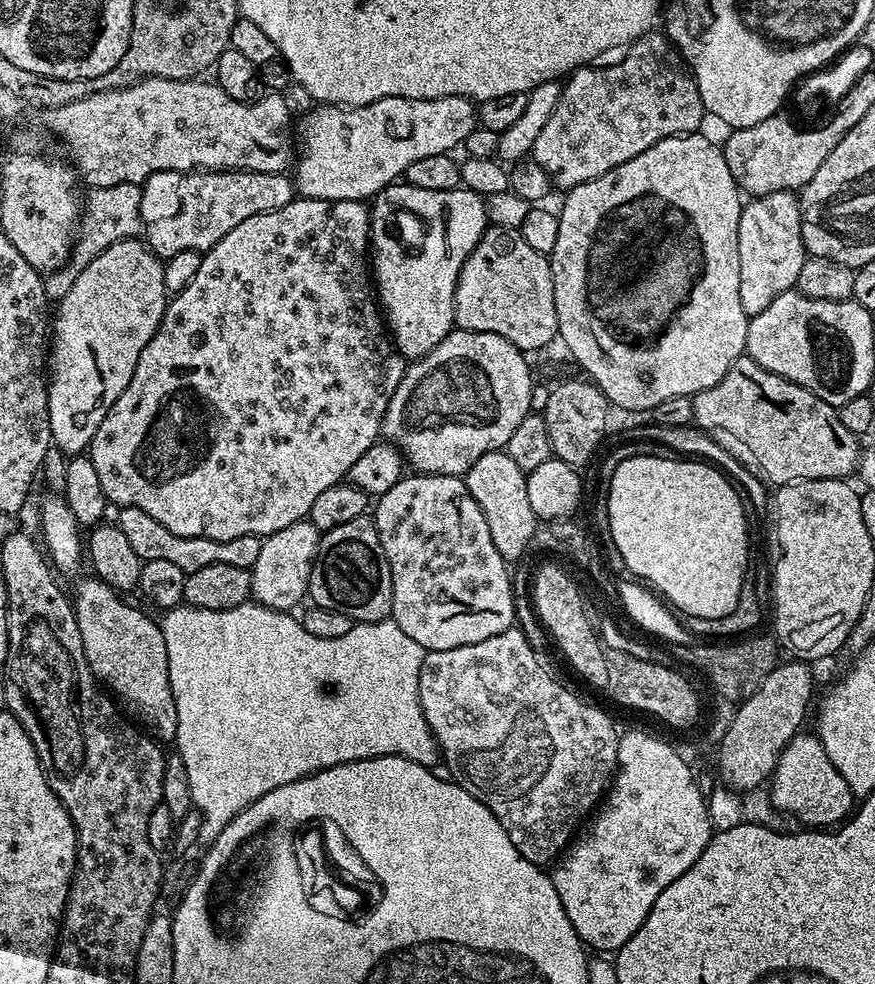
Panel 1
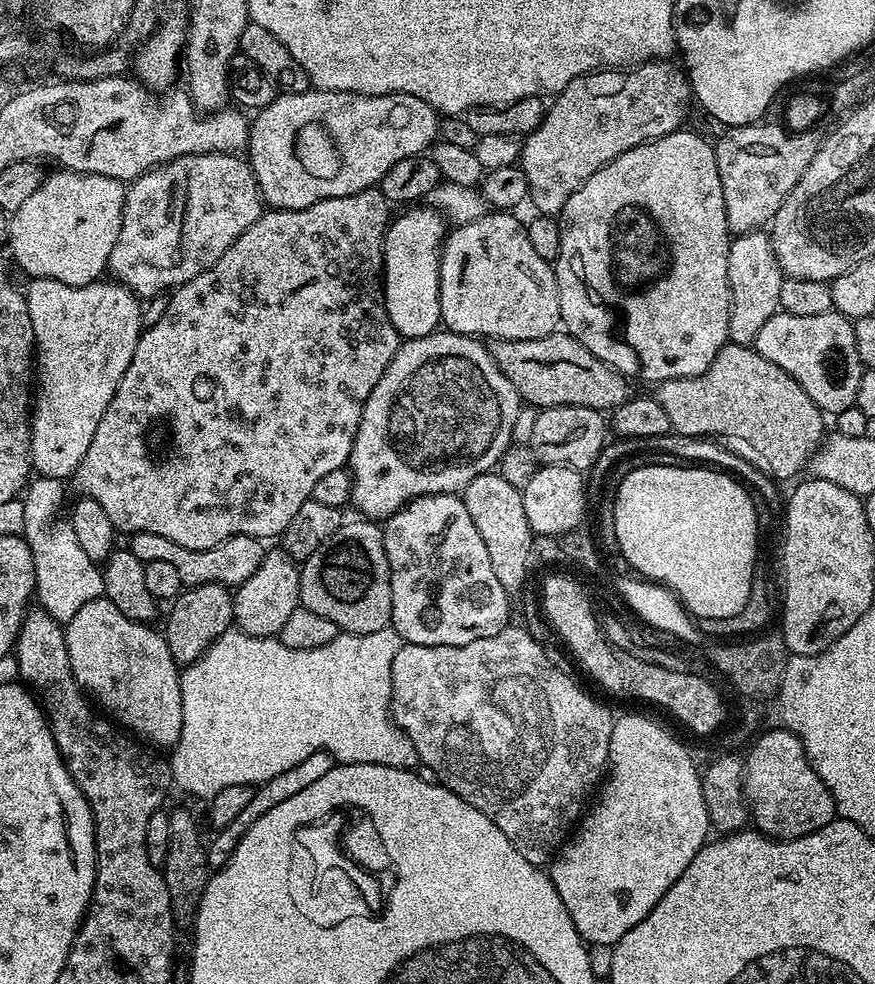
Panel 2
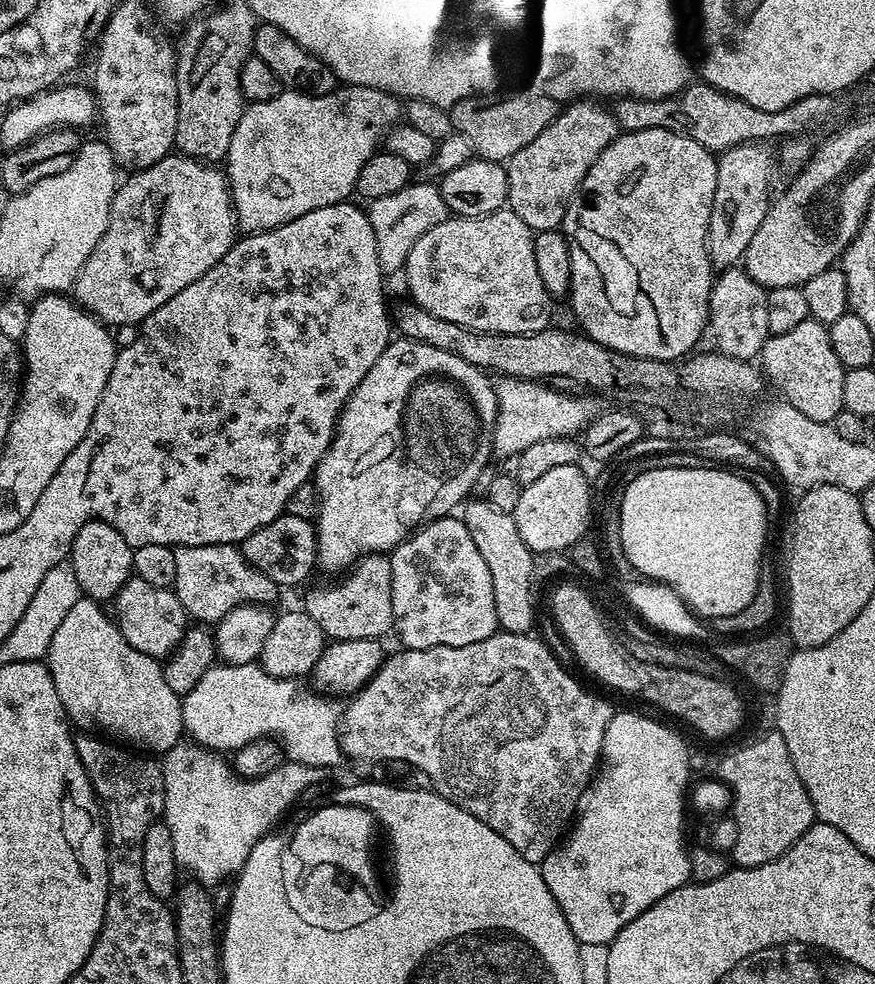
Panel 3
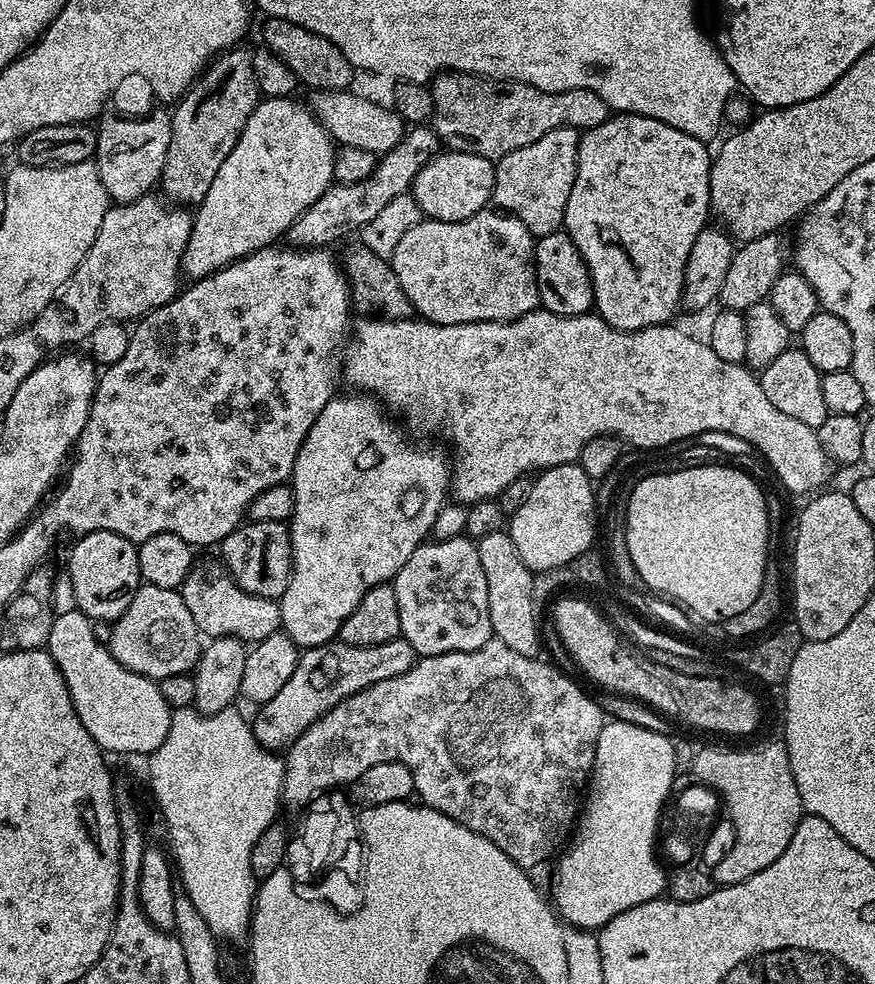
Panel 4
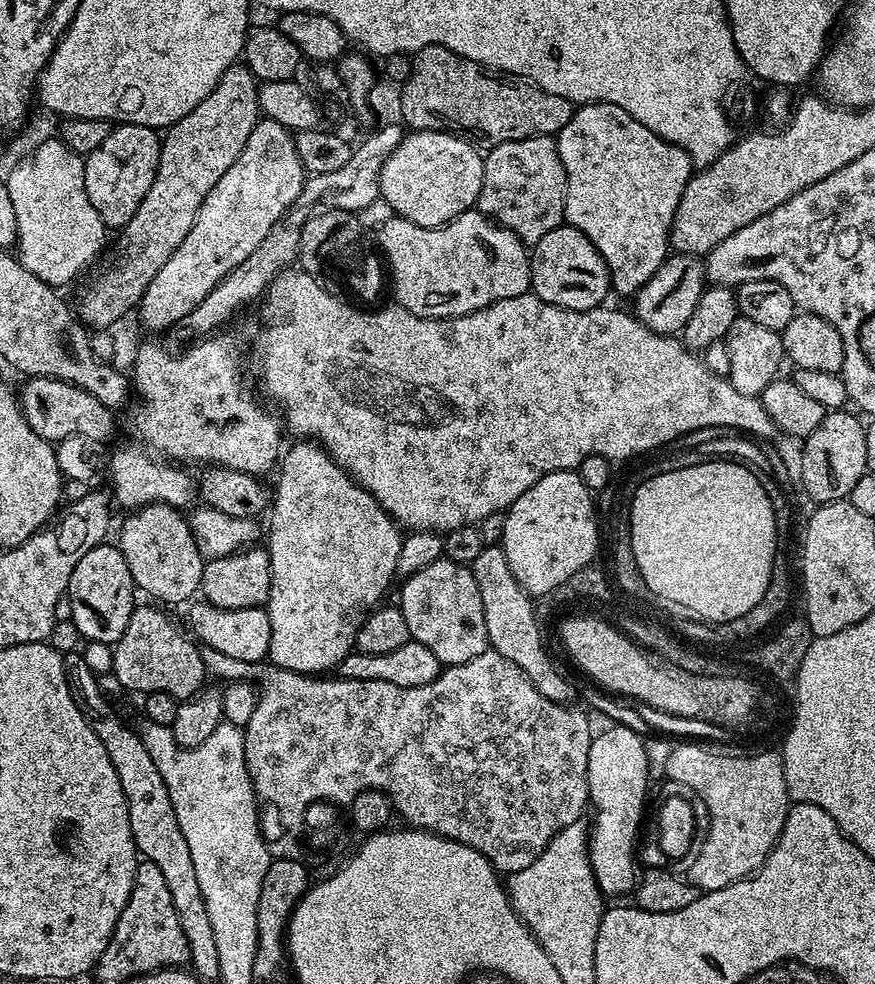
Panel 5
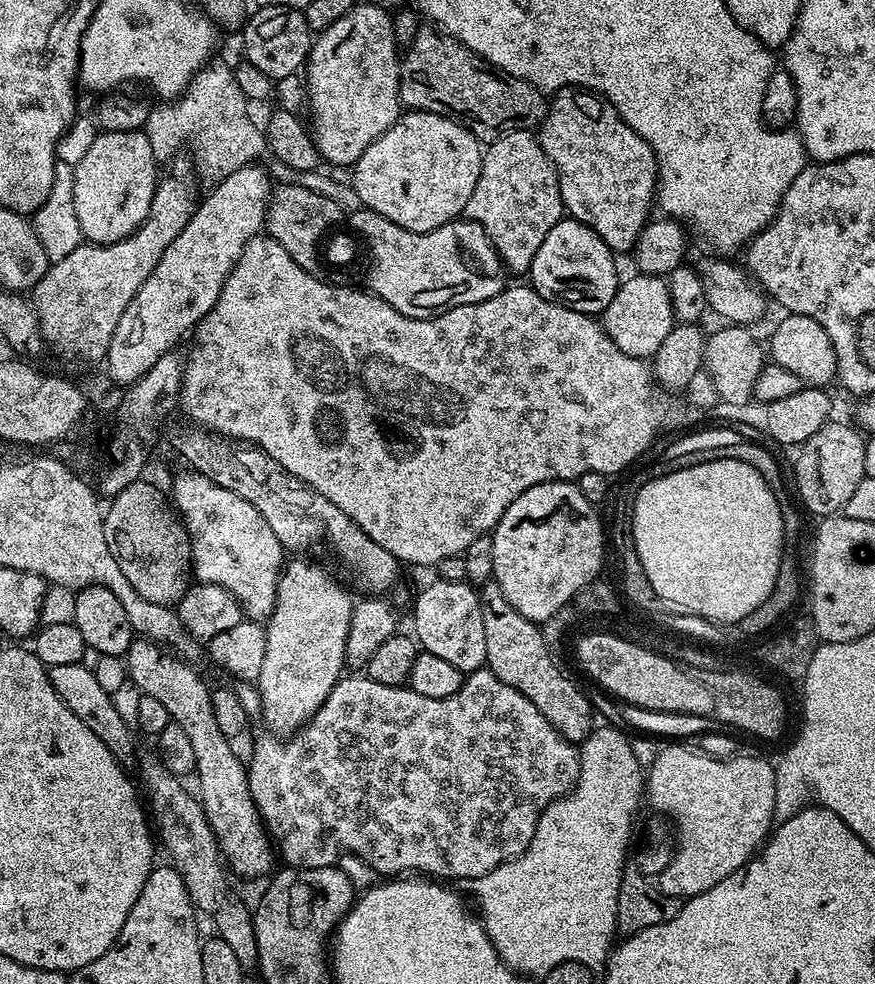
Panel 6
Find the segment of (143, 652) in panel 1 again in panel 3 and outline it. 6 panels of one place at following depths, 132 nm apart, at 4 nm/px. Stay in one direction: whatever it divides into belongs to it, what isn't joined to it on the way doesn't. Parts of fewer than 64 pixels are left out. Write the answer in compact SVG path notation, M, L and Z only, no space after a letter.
M81 598L67 611L66 618L50 637L46 663L54 678L54 690L58 690L58 698L62 698L64 712L77 729L103 734L148 754L169 752L185 735L182 697L170 690L161 661L142 654L142 650L134 650L134 646L122 638L119 623L100 608L103 607L97 601Z

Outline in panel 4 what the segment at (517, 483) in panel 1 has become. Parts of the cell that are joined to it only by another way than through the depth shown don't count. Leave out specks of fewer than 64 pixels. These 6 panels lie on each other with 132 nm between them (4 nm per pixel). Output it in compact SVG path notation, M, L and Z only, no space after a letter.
M507 531L486 534L486 538L475 541L475 546L488 583L486 598L490 602L490 626L493 637L506 642L510 650L518 650L518 654L539 657L542 652L541 626L532 623L531 611L534 608L532 597L534 574L516 553L512 537Z

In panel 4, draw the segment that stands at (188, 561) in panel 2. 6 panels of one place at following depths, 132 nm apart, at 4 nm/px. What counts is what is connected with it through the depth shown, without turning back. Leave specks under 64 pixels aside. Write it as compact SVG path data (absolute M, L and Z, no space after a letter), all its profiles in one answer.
M197 559L178 591L182 602L186 602L186 610L190 610L190 618L194 618L194 626L205 637L233 636L245 645L255 646L260 640L270 638L270 634L281 631L279 603L242 590L219 559Z

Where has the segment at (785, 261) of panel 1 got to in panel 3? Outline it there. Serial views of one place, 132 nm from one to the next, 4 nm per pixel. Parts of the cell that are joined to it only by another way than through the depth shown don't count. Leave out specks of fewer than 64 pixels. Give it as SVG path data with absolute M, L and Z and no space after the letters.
M743 267L723 269L713 279L708 303L708 328L716 339L715 347L721 356L755 361L762 346L768 341L770 325L766 315L767 291L754 278L750 278Z

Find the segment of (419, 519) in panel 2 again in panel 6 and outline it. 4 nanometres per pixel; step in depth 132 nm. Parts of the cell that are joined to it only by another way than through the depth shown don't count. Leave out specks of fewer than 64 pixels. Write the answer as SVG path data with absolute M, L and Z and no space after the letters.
M429 580L429 584L417 594L412 604L412 624L416 627L414 636L419 647L450 662L450 666L458 666L462 673L477 672L488 663L479 591L471 583L462 580Z

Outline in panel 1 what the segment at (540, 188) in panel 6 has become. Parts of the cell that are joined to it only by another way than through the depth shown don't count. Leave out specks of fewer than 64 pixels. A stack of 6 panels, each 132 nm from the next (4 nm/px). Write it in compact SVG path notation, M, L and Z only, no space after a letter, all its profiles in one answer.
M653 30L639 40L633 40L627 52L628 57L617 64L608 64L605 68L585 66L576 69L561 87L557 106L546 126L539 131L530 155L542 170L546 170L557 189L567 190L582 182L590 182L614 170L614 166L622 166L622 162L638 158L642 150L650 150L650 146L654 146L654 142L662 142L662 138L690 136L701 131L700 123L706 120L706 113L696 79L667 35Z

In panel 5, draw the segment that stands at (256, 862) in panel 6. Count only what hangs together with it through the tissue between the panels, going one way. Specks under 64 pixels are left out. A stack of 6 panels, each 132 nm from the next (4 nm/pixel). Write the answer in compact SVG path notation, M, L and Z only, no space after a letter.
M143 604L133 608L122 638L111 649L112 672L117 682L132 692L165 692L176 700L189 700L206 684L204 663L197 641L187 631L184 633L164 613L167 611L163 607Z

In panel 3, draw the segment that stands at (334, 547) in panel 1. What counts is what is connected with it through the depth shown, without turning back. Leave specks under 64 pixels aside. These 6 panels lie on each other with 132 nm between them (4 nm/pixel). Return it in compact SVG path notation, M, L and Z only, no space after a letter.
M371 554L369 556L361 556L351 568L347 569L339 577L337 584L316 584L304 596L304 604L302 604L303 611L310 614L310 618L314 618L314 622L318 622L318 626L322 626L325 637L329 641L335 642L337 640L380 640L384 638L387 632L393 631L394 625L392 622L392 615L394 614L394 606L392 605L392 562L387 555Z

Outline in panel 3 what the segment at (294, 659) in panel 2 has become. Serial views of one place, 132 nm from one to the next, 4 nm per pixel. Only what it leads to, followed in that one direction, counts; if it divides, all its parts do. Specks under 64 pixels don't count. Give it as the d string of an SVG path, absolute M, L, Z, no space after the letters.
M217 663L210 670L206 670L206 674L202 674L202 679L198 681L198 686L194 686L194 690L182 697L185 733L200 747L211 748L221 754L231 753L255 740L271 738L279 743L288 760L331 770L342 760L338 735L341 709L338 706L336 709L335 699L324 694L308 696L309 689L299 688L298 685L296 680L283 680L266 674L266 670L261 668L259 663Z

